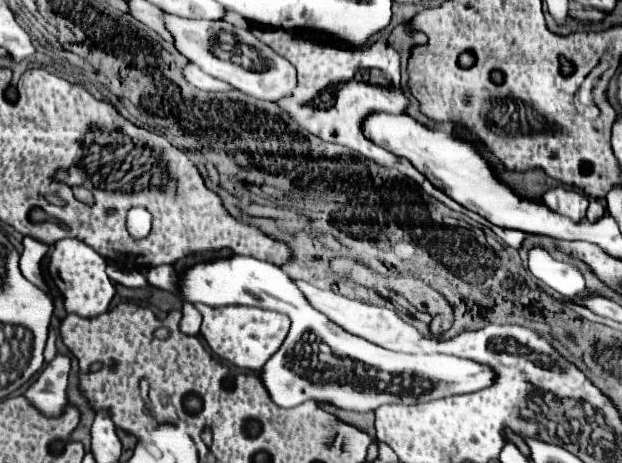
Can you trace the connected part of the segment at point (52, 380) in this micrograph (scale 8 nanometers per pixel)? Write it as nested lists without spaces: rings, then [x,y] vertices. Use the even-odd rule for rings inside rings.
[[[57,354],[53,362],[45,366],[45,370],[37,376],[37,380],[27,388],[25,398],[43,414],[57,418],[65,412],[67,400],[67,376],[69,376],[71,360],[67,356]]]

